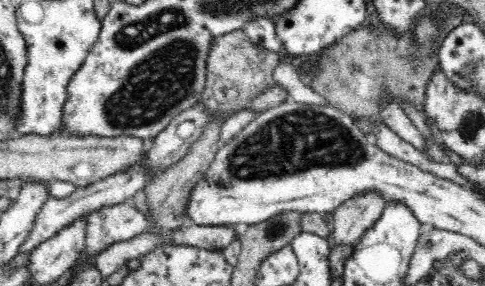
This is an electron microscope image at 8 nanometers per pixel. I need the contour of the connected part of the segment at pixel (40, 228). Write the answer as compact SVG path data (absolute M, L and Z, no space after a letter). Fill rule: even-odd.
M128 170L128 172L124 172L124 174L120 173L114 174L114 176L108 176L89 186L77 187L76 191L67 198L54 198L50 196L48 200L44 202L42 209L36 214L34 226L32 226L28 238L20 245L18 253L24 253L25 256L30 256L30 253L37 246L40 246L45 240L58 234L60 230L71 225L80 217L98 211L104 206L113 206L132 201L136 192L145 189L145 186L148 185L151 179L152 178L149 178L143 170Z

